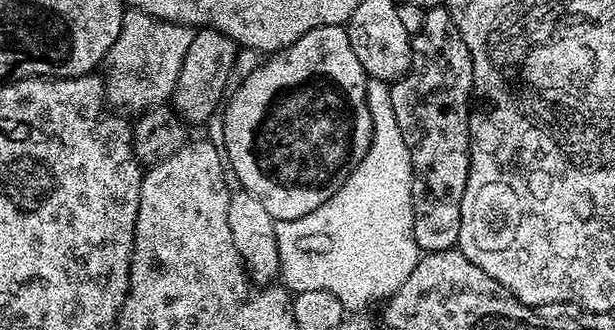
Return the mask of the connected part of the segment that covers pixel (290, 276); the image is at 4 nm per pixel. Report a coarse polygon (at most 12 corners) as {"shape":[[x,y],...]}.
{"shape":[[368,79],[371,148],[317,210],[275,225],[282,283],[347,310],[421,255],[411,150]]}

